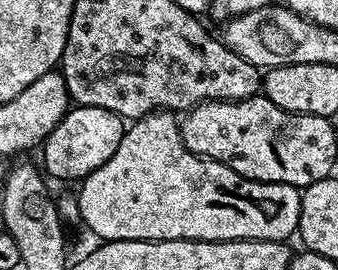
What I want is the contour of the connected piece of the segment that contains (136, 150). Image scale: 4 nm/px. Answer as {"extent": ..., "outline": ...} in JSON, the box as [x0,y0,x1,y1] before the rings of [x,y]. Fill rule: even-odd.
{"extent":[77,110,301,241],"outline":[[[158,110],[141,117],[140,120],[132,121],[125,129],[125,137],[119,142],[115,154],[103,166],[99,166],[88,176],[80,181],[81,193],[77,196],[77,208],[81,211],[81,220],[94,232],[101,236],[102,241],[107,240],[279,240],[288,241],[289,235],[297,232],[297,223],[301,213],[301,192],[292,184],[261,184],[261,208],[249,195],[255,188],[254,181],[245,179],[235,170],[231,170],[226,164],[218,160],[211,160],[203,156],[197,156],[191,149],[185,147],[181,141],[179,120],[172,111]]]}

